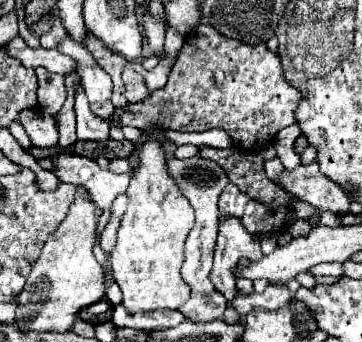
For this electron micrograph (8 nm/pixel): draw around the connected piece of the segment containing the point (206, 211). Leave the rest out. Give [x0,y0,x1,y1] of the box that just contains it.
[166,156,230,322]

